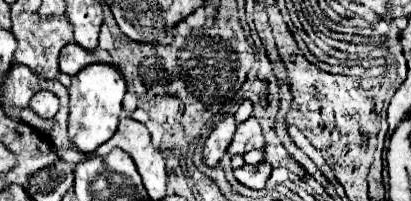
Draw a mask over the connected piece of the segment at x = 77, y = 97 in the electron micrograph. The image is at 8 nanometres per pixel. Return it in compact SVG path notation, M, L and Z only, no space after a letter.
M91 64L73 76L69 86L69 138L79 152L93 152L115 134L125 92L127 84L111 64Z

